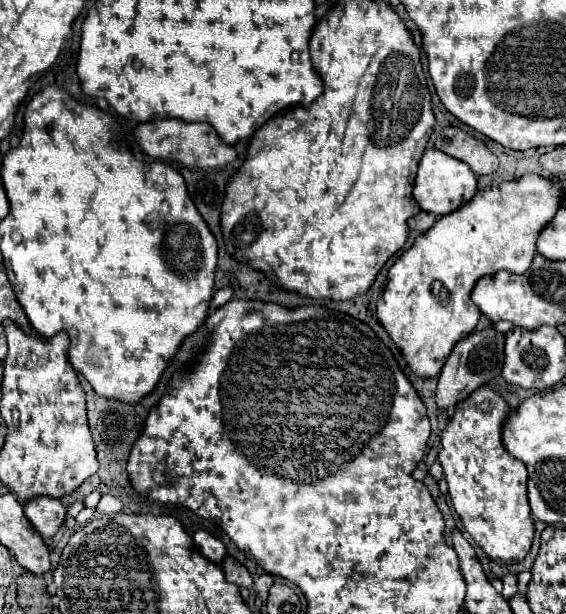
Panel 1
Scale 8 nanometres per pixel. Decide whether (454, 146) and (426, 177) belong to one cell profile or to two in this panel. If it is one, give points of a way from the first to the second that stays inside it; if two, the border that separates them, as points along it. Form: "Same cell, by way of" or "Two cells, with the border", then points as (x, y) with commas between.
Two cells, with the border (435, 147), (437, 150), (468, 164), (478, 177)

